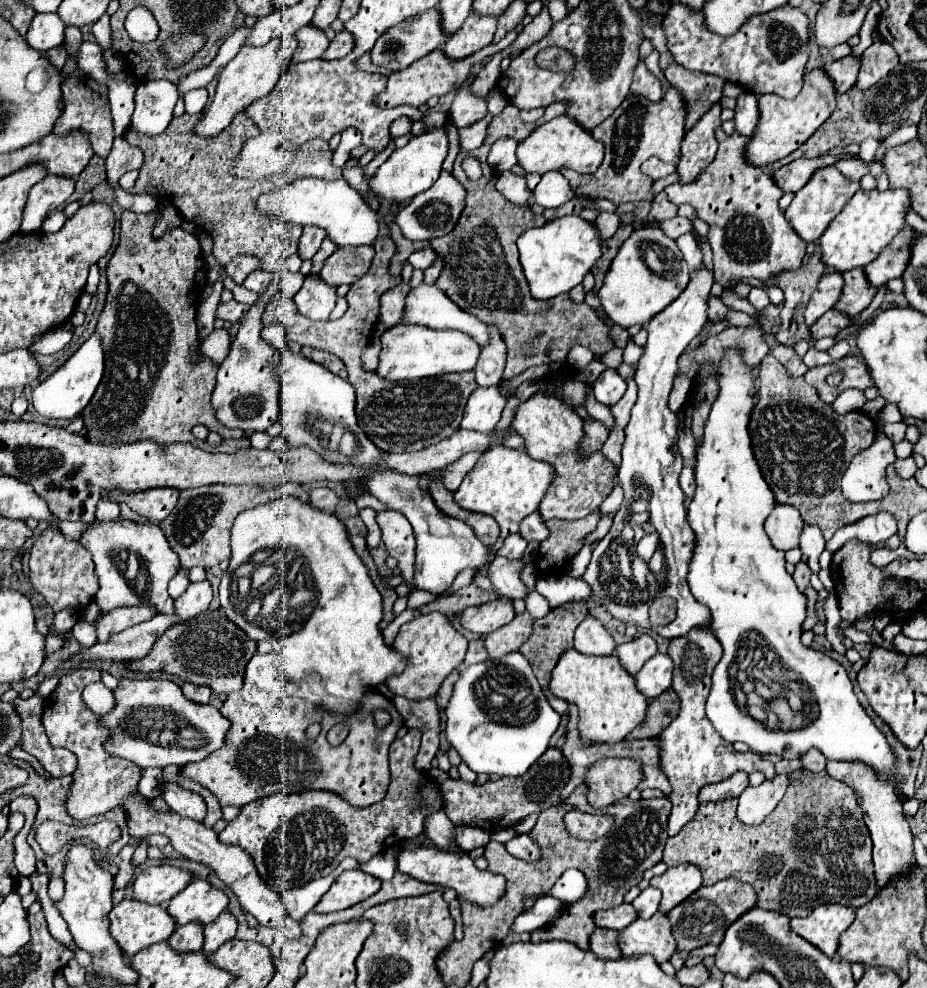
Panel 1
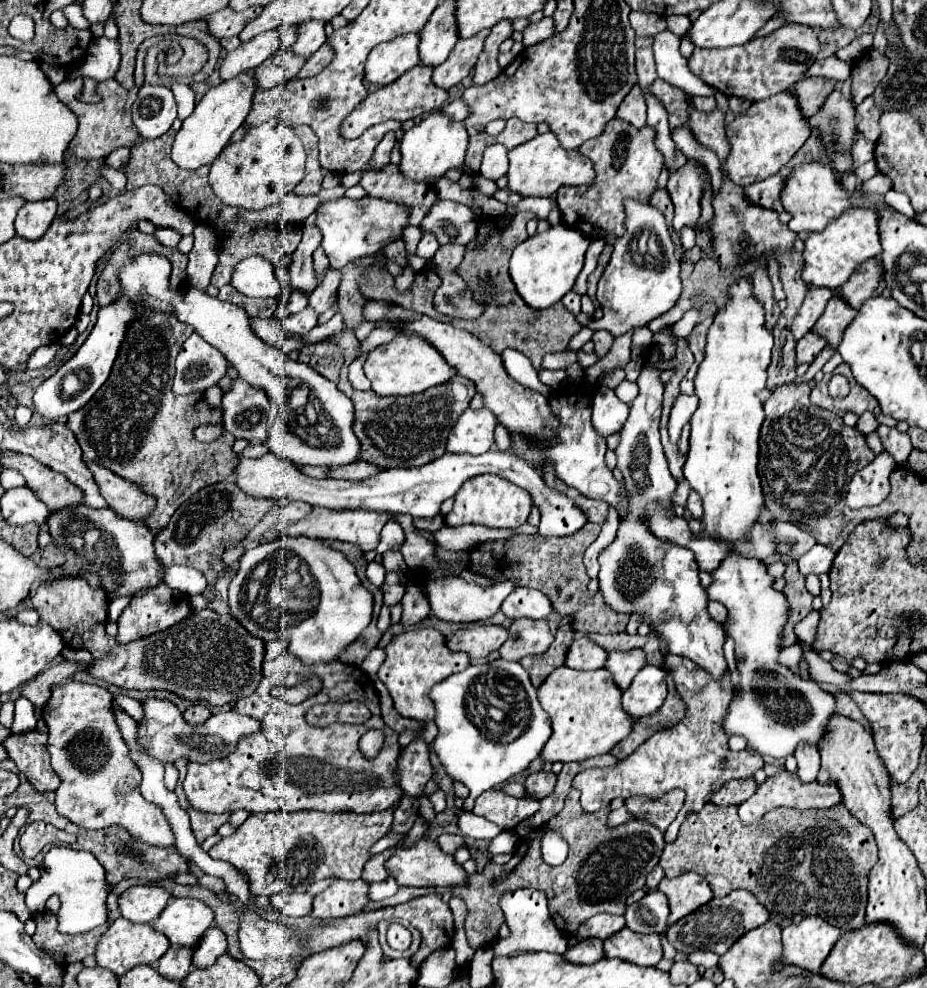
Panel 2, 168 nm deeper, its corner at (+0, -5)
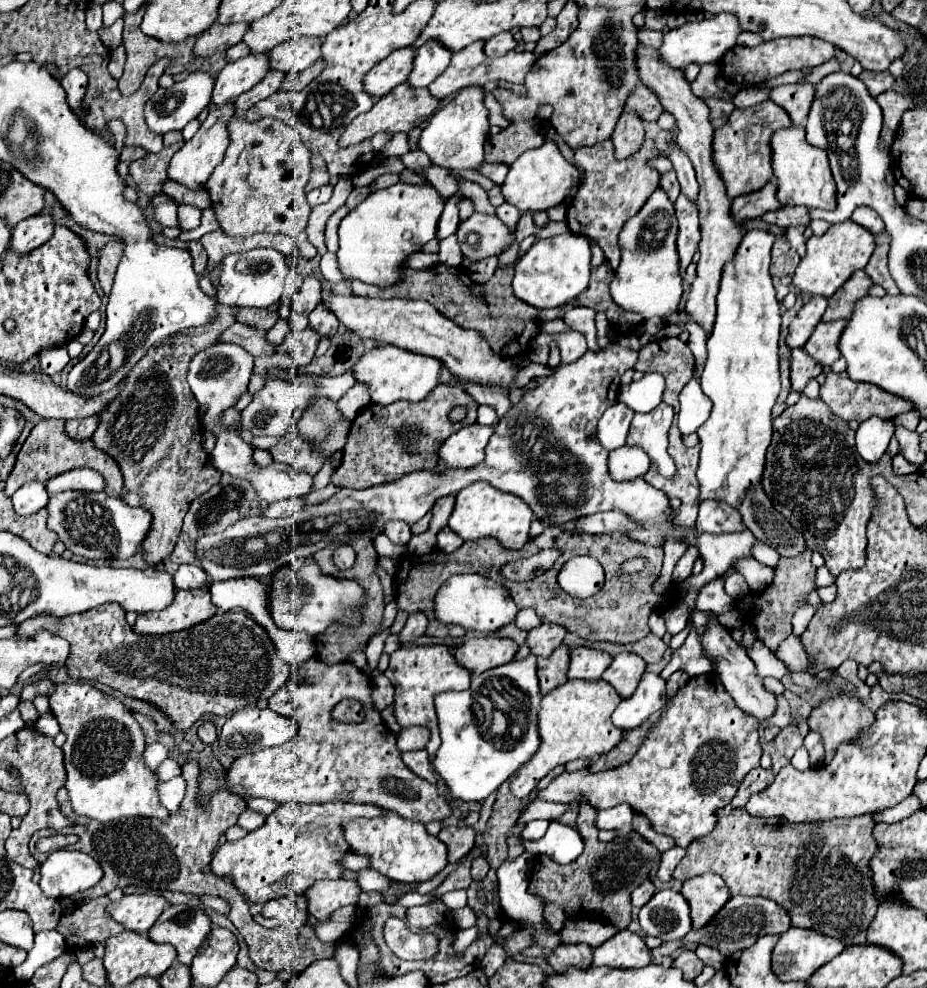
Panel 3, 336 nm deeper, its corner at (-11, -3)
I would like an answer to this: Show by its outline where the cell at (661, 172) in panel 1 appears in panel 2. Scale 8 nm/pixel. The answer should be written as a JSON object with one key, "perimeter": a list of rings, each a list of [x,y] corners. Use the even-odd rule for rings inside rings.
{"perimeter":[[[655,79],[649,87],[649,91],[663,103],[669,115],[671,129],[683,127],[689,121],[689,101],[685,99],[685,93],[677,87],[671,87],[663,79]]]}

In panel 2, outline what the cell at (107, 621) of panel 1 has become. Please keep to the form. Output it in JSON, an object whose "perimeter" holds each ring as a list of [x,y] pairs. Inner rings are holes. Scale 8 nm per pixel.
{"perimeter":[[[165,583],[157,585],[155,589],[147,589],[143,593],[139,593],[137,597],[133,597],[131,605],[121,613],[117,625],[119,625],[119,633],[117,633],[117,641],[119,643],[129,643],[147,635],[153,635],[157,631],[169,629],[171,625],[179,623],[181,619],[185,619],[191,613],[191,599],[185,593],[177,593],[173,589],[169,589]]]}

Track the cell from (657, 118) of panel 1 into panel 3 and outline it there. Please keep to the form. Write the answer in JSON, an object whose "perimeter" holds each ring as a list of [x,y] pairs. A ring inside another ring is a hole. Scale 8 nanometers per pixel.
{"perimeter":[[[612,139],[600,141],[592,147],[580,147],[574,151],[574,161],[584,169],[584,179],[572,199],[572,205],[566,213],[568,229],[576,235],[584,235],[600,245],[608,263],[616,269],[620,263],[620,247],[618,235],[622,225],[640,211],[640,207],[648,201],[648,197],[660,187],[660,173],[650,167],[650,159],[660,157],[654,139],[646,139],[638,153],[628,159],[616,159],[612,151]]]}

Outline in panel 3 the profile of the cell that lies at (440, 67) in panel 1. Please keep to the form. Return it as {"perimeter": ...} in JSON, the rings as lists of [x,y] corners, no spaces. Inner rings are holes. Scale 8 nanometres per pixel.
{"perimeter":[[[400,83],[400,85],[394,87],[388,95],[380,97],[370,111],[358,115],[358,117],[346,127],[346,131],[342,133],[338,145],[340,145],[340,147],[356,145],[356,143],[360,143],[360,141],[372,137],[372,135],[378,133],[378,131],[390,131],[390,133],[412,131],[414,127],[418,127],[420,123],[424,123],[428,117],[432,117],[434,111],[438,109],[438,105],[440,105],[440,101],[438,101],[426,87],[414,89],[414,87],[408,87],[408,83]]]}

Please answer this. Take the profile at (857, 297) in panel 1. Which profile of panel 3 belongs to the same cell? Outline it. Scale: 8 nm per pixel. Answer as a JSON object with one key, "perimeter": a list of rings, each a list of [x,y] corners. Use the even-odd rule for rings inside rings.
{"perimeter":[[[840,319],[834,323],[820,323],[816,327],[816,331],[812,333],[812,337],[808,339],[808,343],[804,345],[804,349],[822,365],[832,365],[834,361],[840,359],[840,349],[836,347],[836,343],[840,341],[840,335],[846,327],[848,319]]]}

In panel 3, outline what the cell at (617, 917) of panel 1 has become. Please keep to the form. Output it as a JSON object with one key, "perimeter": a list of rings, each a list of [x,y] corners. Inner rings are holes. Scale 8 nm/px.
{"perimeter":[[[570,919],[562,927],[562,941],[564,943],[586,943],[590,947],[598,947],[616,935],[620,929],[612,927],[608,921],[598,919]]]}

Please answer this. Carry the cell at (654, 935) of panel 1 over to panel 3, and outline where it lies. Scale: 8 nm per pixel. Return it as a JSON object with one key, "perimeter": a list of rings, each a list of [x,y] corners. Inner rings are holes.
{"perimeter":[[[622,929],[612,939],[594,949],[592,965],[608,965],[608,967],[646,967],[654,963],[652,949],[646,945],[644,937],[632,933],[630,929]]]}

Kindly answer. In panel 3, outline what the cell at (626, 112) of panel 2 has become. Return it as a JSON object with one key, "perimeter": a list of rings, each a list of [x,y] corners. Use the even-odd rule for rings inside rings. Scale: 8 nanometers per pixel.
{"perimeter":[[[624,111],[612,133],[616,159],[626,159],[634,155],[644,143],[644,135],[644,121],[634,111]]]}

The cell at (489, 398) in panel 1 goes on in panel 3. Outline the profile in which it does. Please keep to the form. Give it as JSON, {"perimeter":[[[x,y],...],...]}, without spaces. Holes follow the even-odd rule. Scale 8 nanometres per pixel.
{"perimeter":[[[472,423],[452,433],[448,441],[440,447],[440,459],[452,467],[474,467],[484,461],[484,449],[488,439],[494,435],[494,427],[484,427],[480,423]]]}

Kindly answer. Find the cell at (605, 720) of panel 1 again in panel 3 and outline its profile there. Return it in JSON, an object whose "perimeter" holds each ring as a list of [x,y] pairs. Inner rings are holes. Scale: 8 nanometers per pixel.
{"perimeter":[[[568,679],[564,685],[544,695],[538,715],[542,745],[512,781],[510,785],[512,795],[520,799],[526,798],[526,795],[530,795],[530,791],[536,787],[536,783],[556,765],[566,765],[572,759],[592,759],[612,751],[612,747],[616,747],[616,743],[624,739],[620,727],[616,727],[610,721],[610,715],[620,705],[620,701],[622,697],[616,695],[616,689],[608,687],[608,683],[604,683],[602,679],[596,681]]]}

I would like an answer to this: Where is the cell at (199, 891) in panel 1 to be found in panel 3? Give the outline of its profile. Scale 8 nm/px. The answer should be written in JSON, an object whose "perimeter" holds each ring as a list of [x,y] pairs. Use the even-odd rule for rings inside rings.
{"perimeter":[[[170,905],[148,931],[148,937],[156,943],[174,945],[178,951],[176,959],[184,965],[190,965],[210,929],[212,921],[202,909]]]}

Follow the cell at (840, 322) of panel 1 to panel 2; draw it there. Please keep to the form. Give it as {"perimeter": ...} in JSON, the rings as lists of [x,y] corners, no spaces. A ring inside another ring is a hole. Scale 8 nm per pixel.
{"perimeter":[[[809,331],[805,337],[801,337],[797,341],[797,365],[801,363],[813,363],[813,359],[821,353],[821,349],[825,347],[825,341],[821,341],[821,337],[813,337],[813,331]]]}

